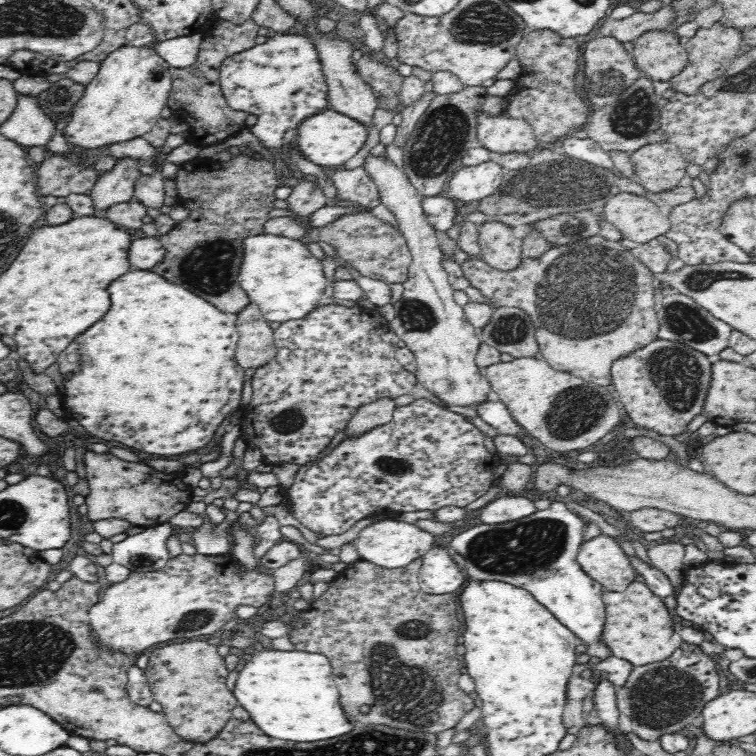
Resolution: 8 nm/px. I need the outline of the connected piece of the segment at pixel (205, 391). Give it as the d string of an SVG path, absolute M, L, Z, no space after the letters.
M134 270L134 272L126 272L124 276L120 276L116 282L112 282L108 286L110 292L110 300L112 306L108 310L108 314L96 322L88 332L80 334L80 338L76 338L64 353L59 355L58 366L60 374L65 377L64 389L66 392L61 396L63 406L68 417L74 418L92 434L92 436L100 436L102 440L114 440L120 442L124 446L130 446L134 450L155 454L163 458L175 458L184 453L197 453L204 448L212 438L214 432L226 427L225 424L229 416L236 411L243 400L242 392L245 390L246 376L244 376L245 368L238 366L236 362L236 352L239 344L239 333L237 332L236 322L237 314L226 314L220 312L216 306L212 306L210 302L204 302L204 298L188 292L182 286L176 286L172 282L168 282L166 278L148 272L148 270Z

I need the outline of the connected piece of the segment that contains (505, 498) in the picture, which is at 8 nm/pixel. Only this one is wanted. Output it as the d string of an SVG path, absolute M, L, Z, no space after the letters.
M503 494L500 498L493 499L482 507L480 522L489 525L515 521L534 514L534 511L536 511L534 501L512 494Z

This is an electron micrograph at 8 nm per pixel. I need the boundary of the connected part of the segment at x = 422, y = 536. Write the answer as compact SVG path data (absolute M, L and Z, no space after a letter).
M382 519L363 528L354 541L361 560L372 562L373 565L382 568L395 569L410 564L428 552L434 544L434 538L434 534L422 530L414 523Z

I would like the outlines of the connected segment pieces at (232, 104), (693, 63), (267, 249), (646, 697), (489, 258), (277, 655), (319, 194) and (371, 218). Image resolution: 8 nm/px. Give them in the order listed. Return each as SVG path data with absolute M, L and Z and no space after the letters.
M279 33L262 44L226 58L220 66L220 88L226 102L232 110L258 117L256 125L250 127L252 134L267 148L278 148L284 144L297 142L297 130L300 124L314 114L328 108L328 85L318 58L318 49L310 37L302 34Z
M716 22L712 28L699 27L696 34L689 38L685 44L688 53L688 64L680 74L673 76L670 80L670 87L675 92L682 94L696 94L696 91L705 83L722 76L733 63L733 60L741 54L740 48L743 45L741 29L728 28L719 22Z
M262 233L245 238L243 244L244 262L240 266L240 276L238 276L240 286L248 292L250 302L258 304L266 321L284 323L288 320L298 320L318 307L326 285L330 283L324 275L322 261L312 256L301 241L286 236Z
M682 642L682 644L674 651L674 654L662 662L652 662L646 666L635 666L624 683L616 690L617 708L624 716L628 716L631 722L631 732L644 740L659 740L662 735L676 733L682 730L688 724L692 724L692 720L696 716L700 716L704 705L722 693L720 684L720 676L716 669L715 655L708 655L702 651L700 645L697 647L690 643Z
M485 222L479 227L479 257L494 269L509 271L523 258L522 239L516 238L512 228L501 222Z
M273 648L256 650L252 658L244 662L244 668L235 682L234 696L240 706L250 712L252 722L260 726L260 730L272 738L292 742L316 742L326 738L336 738L348 734L352 724L346 720L342 706L338 702L338 688L334 684L331 662L324 654L304 652L301 650L282 651Z
M300 180L293 188L291 195L286 199L295 216L310 216L315 210L327 204L328 198L317 180Z
M362 211L344 214L340 218L321 226L319 238L336 249L339 260L360 275L381 280L388 284L406 282L409 265L413 261L403 234L386 221L378 219L371 212Z

